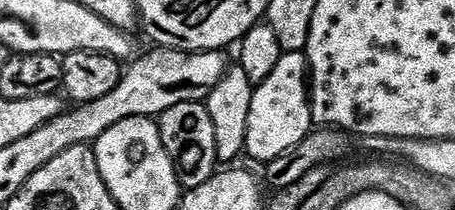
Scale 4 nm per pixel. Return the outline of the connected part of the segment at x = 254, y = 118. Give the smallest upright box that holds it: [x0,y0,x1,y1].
[245,52,311,163]

